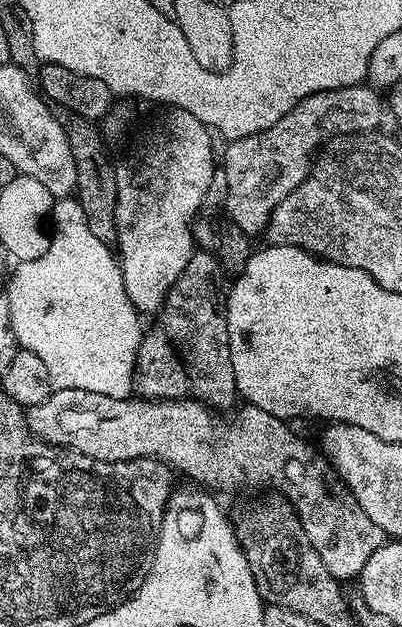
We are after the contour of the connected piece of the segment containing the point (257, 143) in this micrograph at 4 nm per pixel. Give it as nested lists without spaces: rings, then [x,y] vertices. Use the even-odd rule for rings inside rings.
[[[361,83],[359,85],[351,85],[350,87],[338,87],[337,89],[331,89],[330,91],[318,91],[312,93],[306,99],[302,99],[296,106],[289,111],[286,115],[282,115],[282,119],[278,119],[278,123],[274,123],[270,127],[266,127],[262,131],[258,131],[254,135],[246,135],[245,137],[237,137],[231,142],[232,145],[224,153],[224,165],[222,165],[222,171],[226,175],[226,187],[228,188],[228,194],[224,200],[224,209],[226,214],[228,213],[227,220],[231,224],[240,228],[247,235],[255,235],[254,233],[263,234],[266,229],[266,222],[269,214],[272,213],[274,207],[286,197],[290,195],[290,191],[294,191],[294,187],[298,187],[302,184],[306,178],[308,178],[309,172],[314,162],[314,158],[317,156],[318,150],[325,144],[326,139],[331,139],[337,135],[347,135],[350,133],[370,133],[381,128],[380,120],[383,119],[385,113],[386,117],[386,105],[382,100],[381,94],[377,92],[373,86],[367,83]]]

